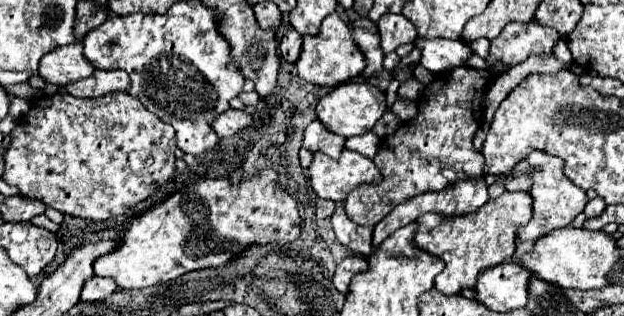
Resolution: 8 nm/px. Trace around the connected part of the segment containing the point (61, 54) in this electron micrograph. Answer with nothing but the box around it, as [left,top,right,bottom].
[39,41,95,85]

